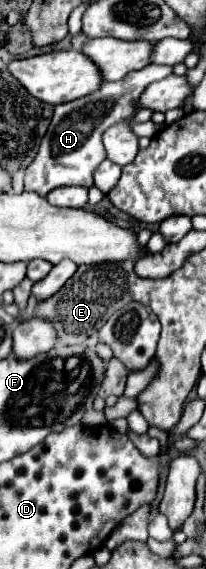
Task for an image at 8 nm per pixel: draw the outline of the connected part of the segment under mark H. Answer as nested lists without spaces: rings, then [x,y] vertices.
[[[150,64],[142,70],[130,72],[126,78],[118,82],[104,82],[102,88],[82,100],[74,100],[70,104],[58,104],[54,110],[54,118],[46,136],[42,138],[40,150],[34,162],[26,168],[24,190],[36,192],[38,196],[46,196],[50,190],[60,186],[92,186],[92,170],[106,158],[102,132],[110,128],[114,122],[130,118],[138,108],[134,108],[134,100],[142,94],[142,90],[166,76],[172,74],[172,66]]]

